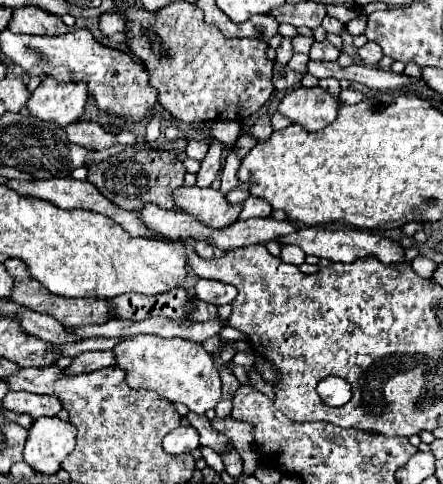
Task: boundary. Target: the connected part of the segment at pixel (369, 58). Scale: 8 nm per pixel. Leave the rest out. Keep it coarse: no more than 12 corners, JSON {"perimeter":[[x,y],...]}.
{"perimeter":[[367,43],[359,49],[365,65],[375,67],[383,57],[379,43]]}

